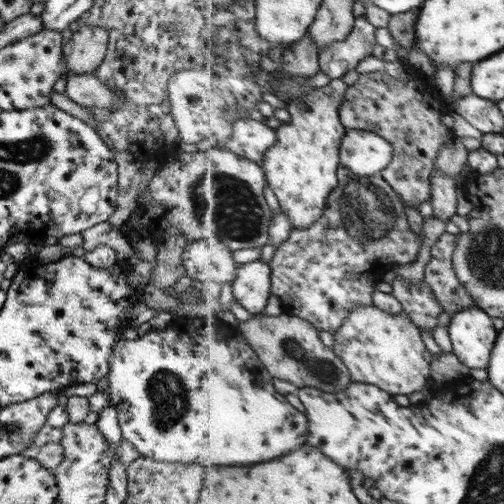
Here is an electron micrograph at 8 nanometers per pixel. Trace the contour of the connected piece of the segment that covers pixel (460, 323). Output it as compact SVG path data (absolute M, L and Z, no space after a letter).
M470 308L453 316L449 326L449 334L453 342L453 352L456 353L466 366L470 368L490 367L494 348L497 347L497 341L501 332L494 326L494 317L480 308Z

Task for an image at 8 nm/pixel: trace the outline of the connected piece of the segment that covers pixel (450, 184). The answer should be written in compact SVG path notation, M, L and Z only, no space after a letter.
M441 170L433 176L433 199L430 201L434 206L434 216L442 220L452 220L452 216L458 214L458 186L456 180Z

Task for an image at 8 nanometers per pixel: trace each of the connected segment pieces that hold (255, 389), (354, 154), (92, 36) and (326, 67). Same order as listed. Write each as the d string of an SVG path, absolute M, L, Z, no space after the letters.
M208 306L202 314L201 321L204 322L204 336L196 334L194 325L192 332L182 332L178 328L164 328L146 332L136 341L118 340L114 345L107 379L109 380L108 393L110 395L110 406L117 413L117 419L121 428L121 436L125 446L136 448L141 456L162 461L163 463L186 463L186 464L220 464L220 466L244 466L244 464L256 464L256 462L268 462L280 456L286 456L294 450L298 450L302 444L308 442L308 432L311 432L311 420L304 412L300 412L286 395L280 394L274 384L274 376L264 364L258 351L241 332L238 324L228 326L228 315L219 312L212 306Z
M349 129L341 151L343 166L360 176L383 174L395 159L389 140L364 129Z
M78 27L72 38L63 45L64 62L70 75L95 74L108 50L109 34L104 27Z
M366 16L357 17L357 23L346 40L324 47L321 51L321 70L330 78L343 79L350 70L358 68L362 60L375 56L378 27Z

